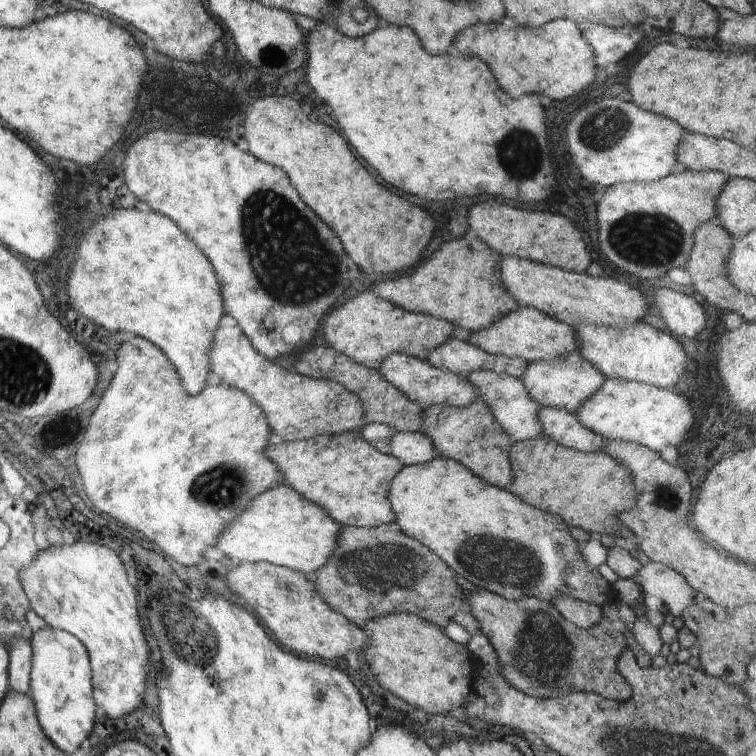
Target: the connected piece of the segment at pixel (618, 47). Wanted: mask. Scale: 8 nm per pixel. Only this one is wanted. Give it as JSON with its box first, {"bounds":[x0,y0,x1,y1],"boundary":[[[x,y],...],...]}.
{"bounds":[582,24,642,66],"boundary":[[[590,24],[582,32],[582,36],[594,48],[598,66],[608,66],[622,60],[624,56],[634,52],[642,40],[642,32],[638,26],[608,28],[602,24]]]}

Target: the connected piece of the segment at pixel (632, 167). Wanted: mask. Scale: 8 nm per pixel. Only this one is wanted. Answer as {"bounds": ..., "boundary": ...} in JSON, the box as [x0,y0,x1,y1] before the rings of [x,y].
{"bounds":[566,100,680,186],"boundary":[[[600,100],[582,106],[566,126],[574,166],[584,180],[598,186],[616,182],[652,182],[675,172],[680,126],[666,116],[640,110],[632,102]]]}

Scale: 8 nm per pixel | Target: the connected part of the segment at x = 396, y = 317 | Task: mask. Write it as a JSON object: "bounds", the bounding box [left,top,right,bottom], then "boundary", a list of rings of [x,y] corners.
{"bounds":[320,292,456,370],"boundary":[[[360,292],[326,314],[320,331],[327,345],[336,352],[352,358],[366,368],[378,370],[382,362],[394,353],[409,354],[426,360],[430,352],[452,338],[455,329],[456,326],[447,320],[410,312],[380,298],[374,292]]]}

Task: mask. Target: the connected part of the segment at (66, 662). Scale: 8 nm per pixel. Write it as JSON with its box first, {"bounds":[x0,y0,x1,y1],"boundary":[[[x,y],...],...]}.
{"bounds":[29,626,94,754],"boundary":[[[50,626],[31,636],[32,666],[29,680],[29,695],[34,702],[40,728],[48,740],[64,754],[72,754],[76,746],[88,738],[94,726],[94,702],[92,702],[92,670],[84,644],[64,632]]]}

